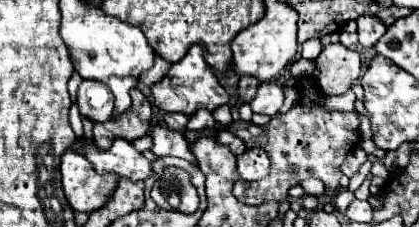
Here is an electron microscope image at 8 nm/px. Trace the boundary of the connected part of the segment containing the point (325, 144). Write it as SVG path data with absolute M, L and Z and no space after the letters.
M302 80L298 82L300 102L290 108L286 114L272 116L266 126L254 126L252 122L234 122L228 130L244 140L246 148L262 148L272 158L272 170L266 178L258 182L238 180L234 184L234 196L250 206L260 206L264 202L276 200L284 202L288 198L288 188L300 184L308 176L316 176L324 182L328 190L338 190L338 180L342 176L340 164L346 154L360 142L360 120L358 112L338 112L324 108L324 94L316 88L314 82Z

